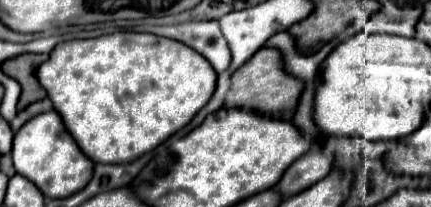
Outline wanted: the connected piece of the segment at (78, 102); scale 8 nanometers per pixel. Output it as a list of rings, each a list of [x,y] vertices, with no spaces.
[[[115,32],[89,40],[61,42],[51,50],[49,60],[39,66],[37,76],[79,148],[93,162],[107,164],[131,162],[167,140],[209,102],[217,82],[211,64],[193,48],[171,38],[137,32]]]

